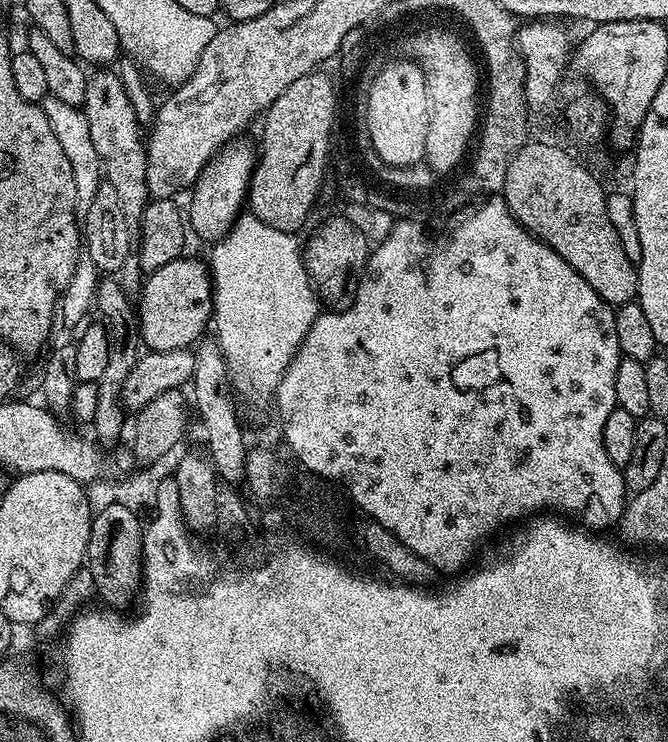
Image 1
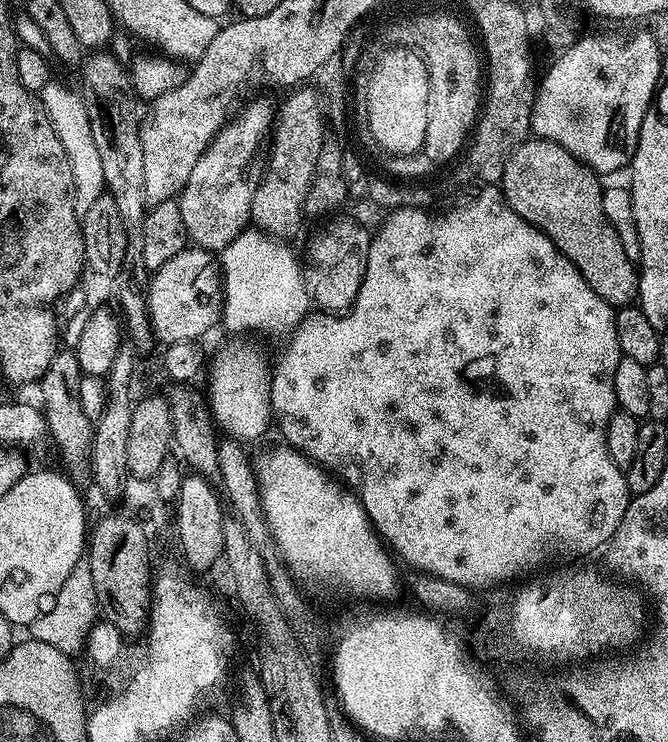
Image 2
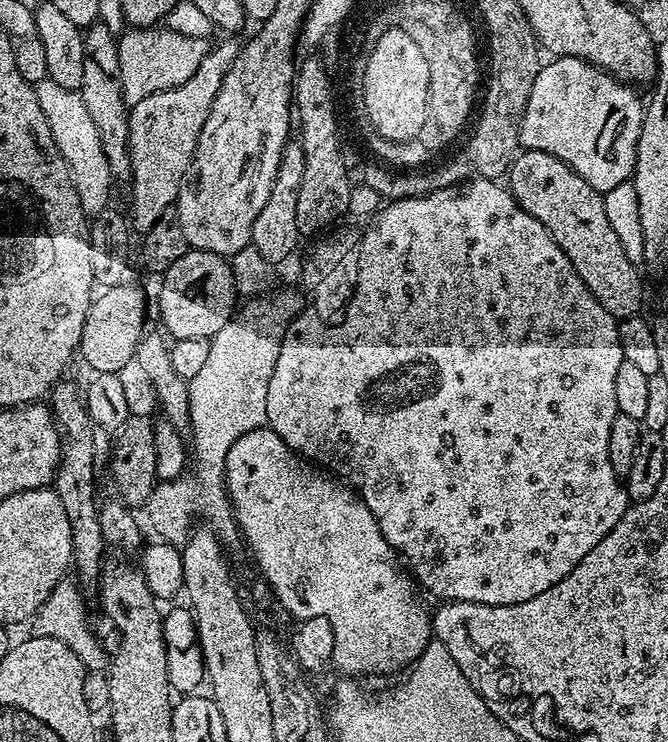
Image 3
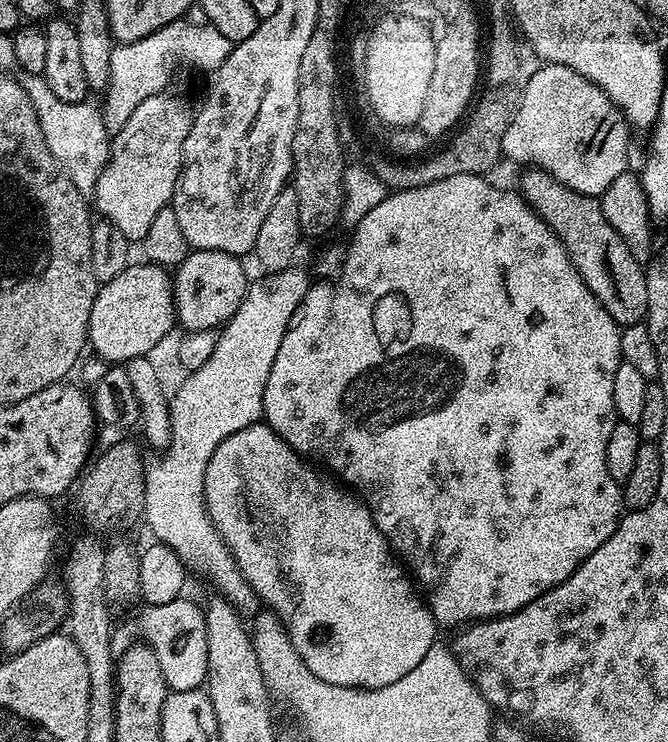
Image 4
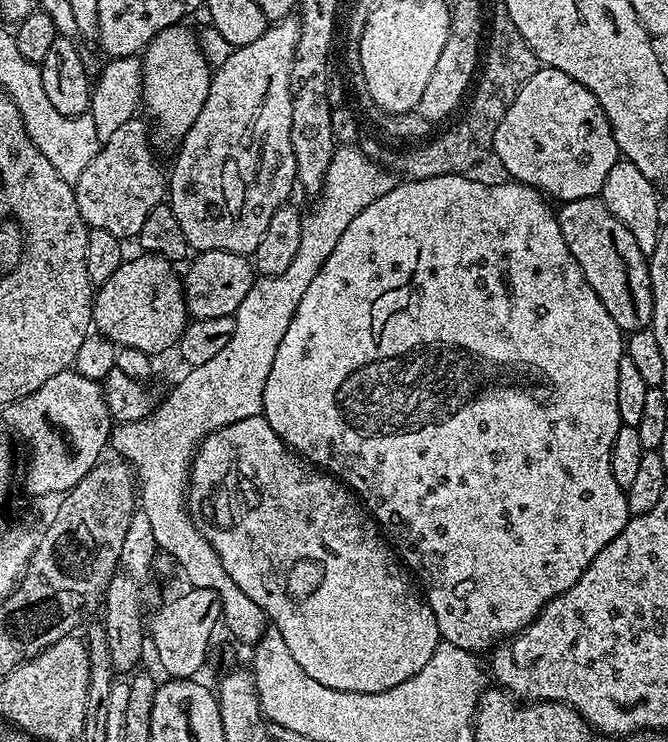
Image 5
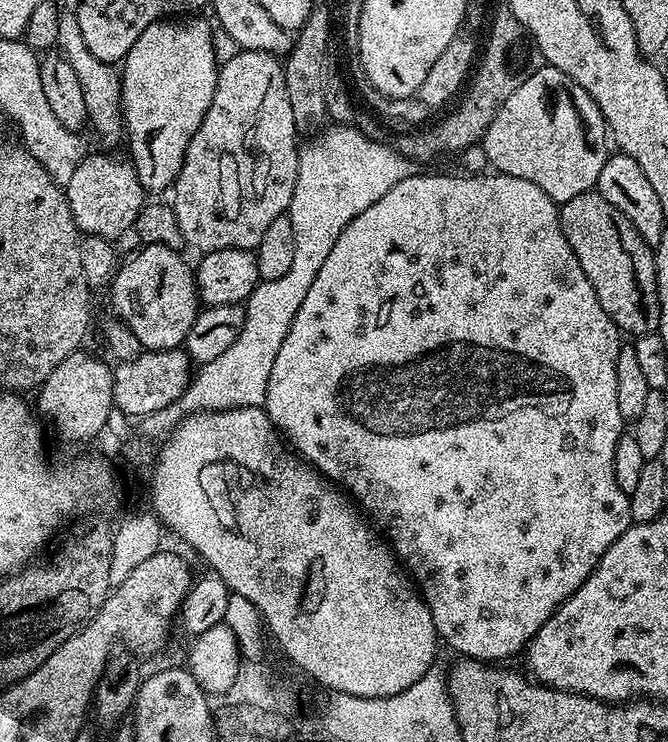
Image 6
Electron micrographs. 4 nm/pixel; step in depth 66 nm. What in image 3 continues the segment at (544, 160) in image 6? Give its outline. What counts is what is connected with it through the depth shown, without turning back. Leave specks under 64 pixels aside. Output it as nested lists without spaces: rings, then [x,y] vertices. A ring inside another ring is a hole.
[[[561,56],[552,58],[541,67],[538,78],[534,78],[534,86],[530,90],[530,98],[526,102],[526,114],[522,118],[522,126],[520,127],[520,143],[529,152],[545,152],[548,156],[558,158],[570,170],[574,170],[582,178],[586,178],[586,182],[590,182],[590,186],[594,186],[594,190],[606,193],[614,190],[614,186],[629,183],[630,177],[636,170],[636,147],[638,146],[638,138],[642,130],[642,122],[644,121],[645,101],[640,100],[640,96],[635,87],[629,86],[627,83],[621,82],[615,76],[611,76],[608,72],[604,72],[601,68],[597,68],[595,64],[588,64],[584,60],[579,60],[573,56]]]

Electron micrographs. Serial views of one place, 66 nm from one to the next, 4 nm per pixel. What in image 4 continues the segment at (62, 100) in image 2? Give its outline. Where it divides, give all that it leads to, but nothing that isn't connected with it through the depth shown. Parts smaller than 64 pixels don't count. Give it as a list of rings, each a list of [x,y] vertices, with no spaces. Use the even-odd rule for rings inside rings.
[[[30,74],[23,79],[31,105],[38,115],[39,126],[42,128],[42,138],[47,148],[60,164],[60,168],[71,179],[78,191],[89,195],[97,184],[111,152],[110,133],[105,130],[103,111],[92,102],[72,104],[62,102],[50,90],[49,84],[41,75]]]

